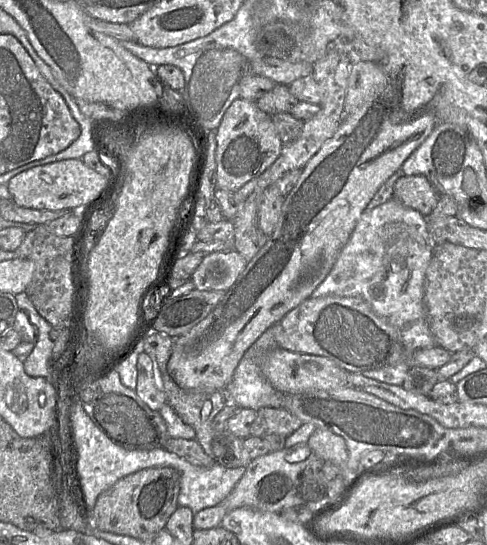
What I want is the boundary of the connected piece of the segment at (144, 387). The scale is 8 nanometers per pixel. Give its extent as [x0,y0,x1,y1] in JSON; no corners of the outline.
[137,352,167,411]

